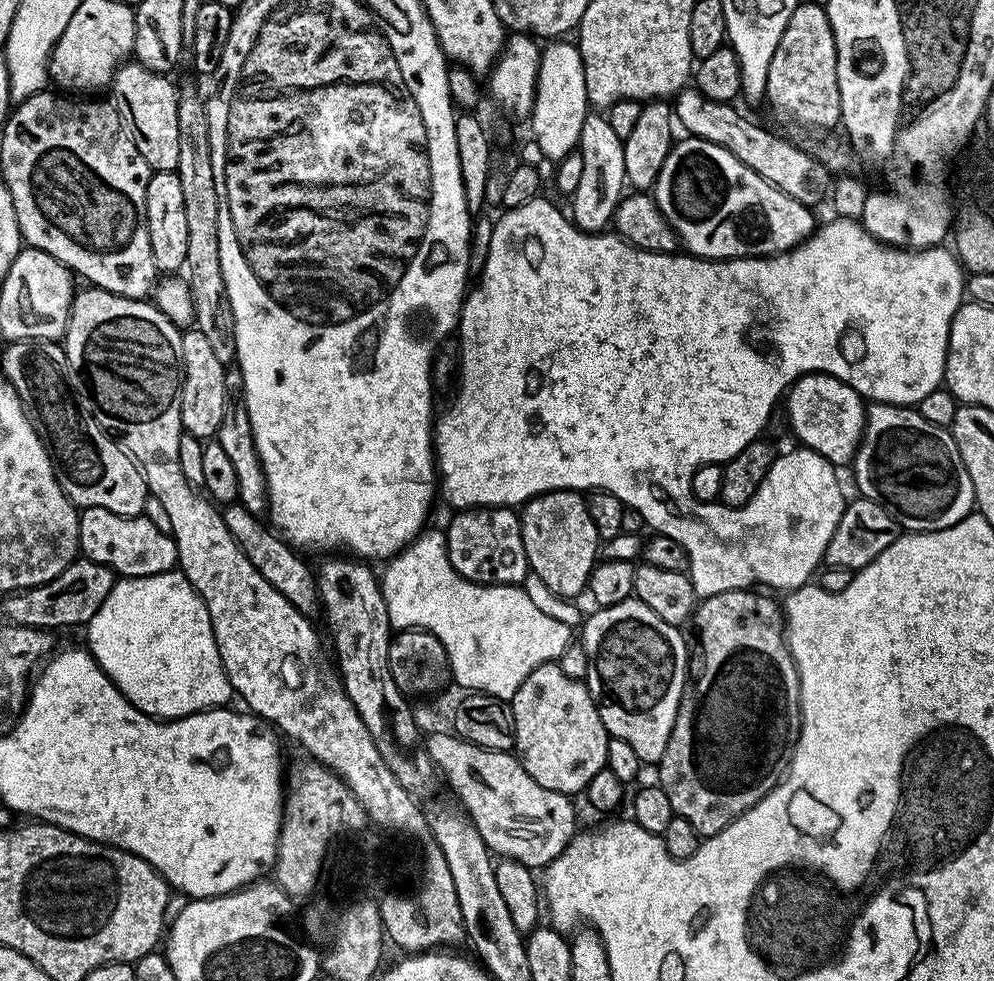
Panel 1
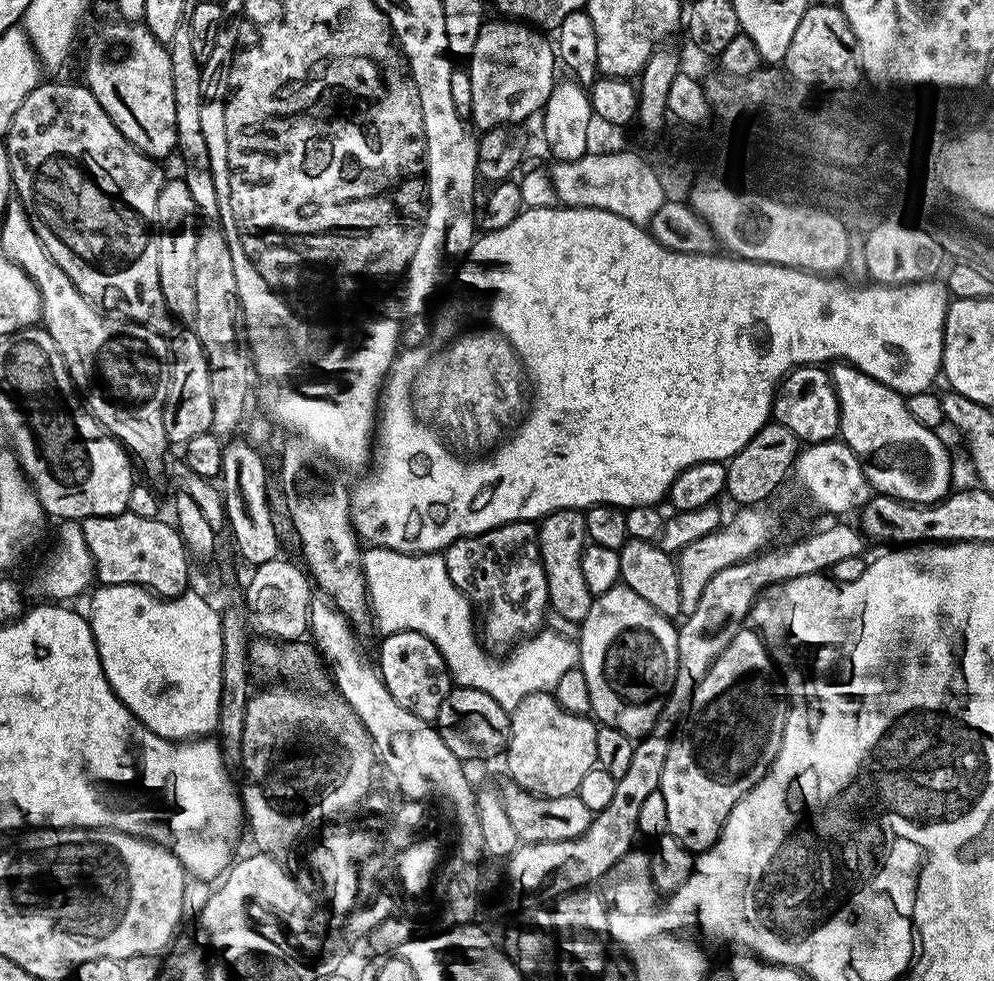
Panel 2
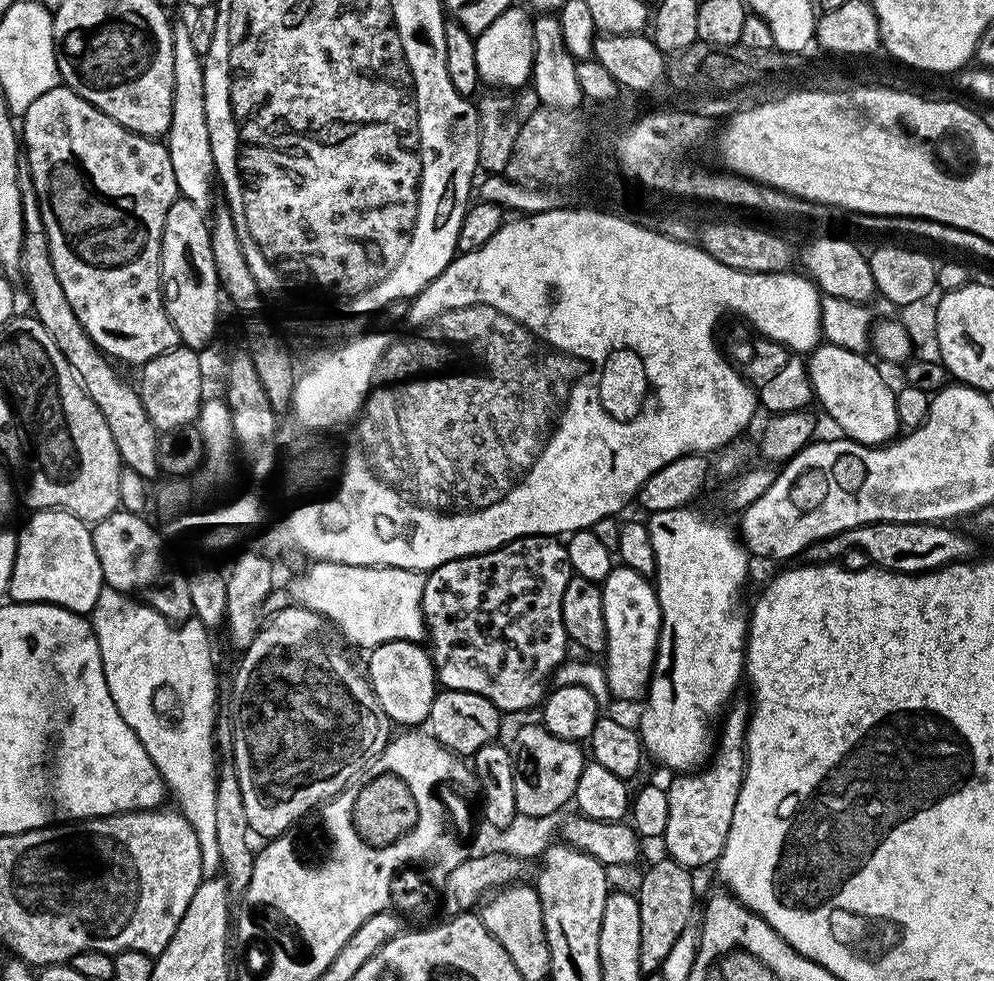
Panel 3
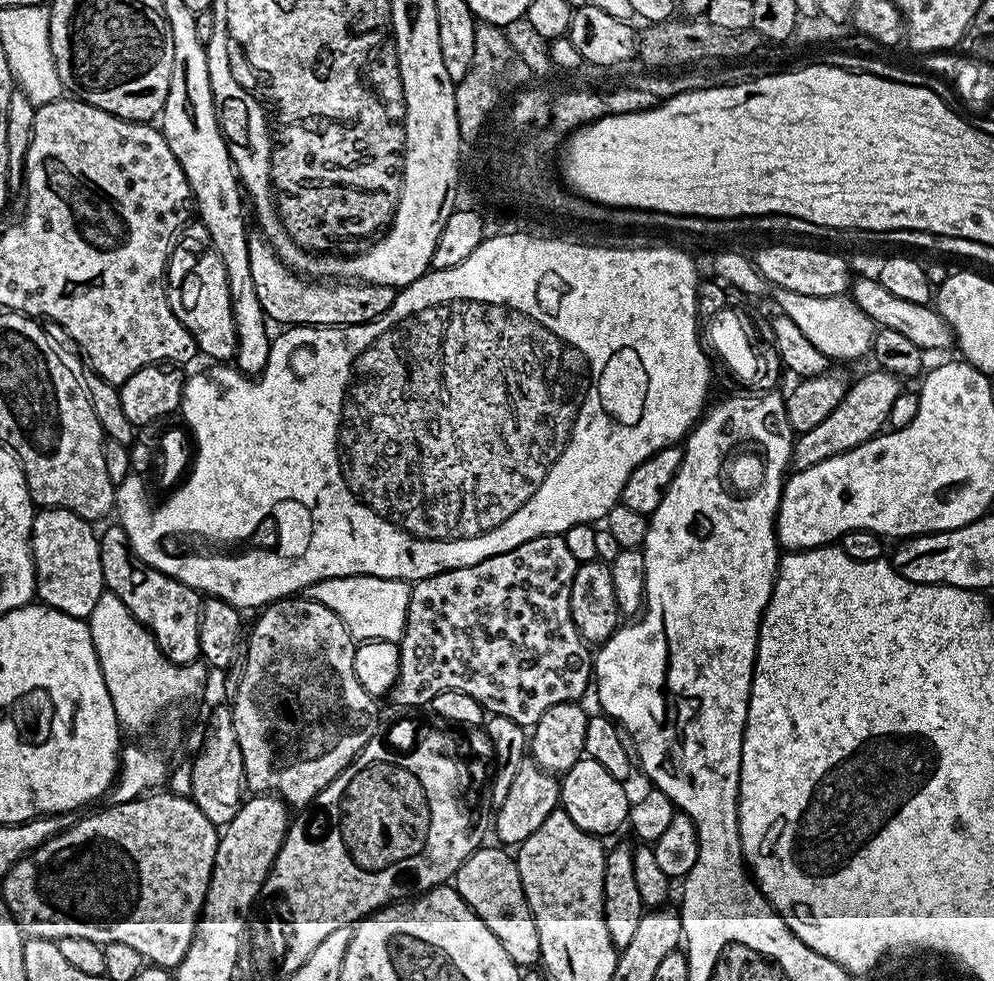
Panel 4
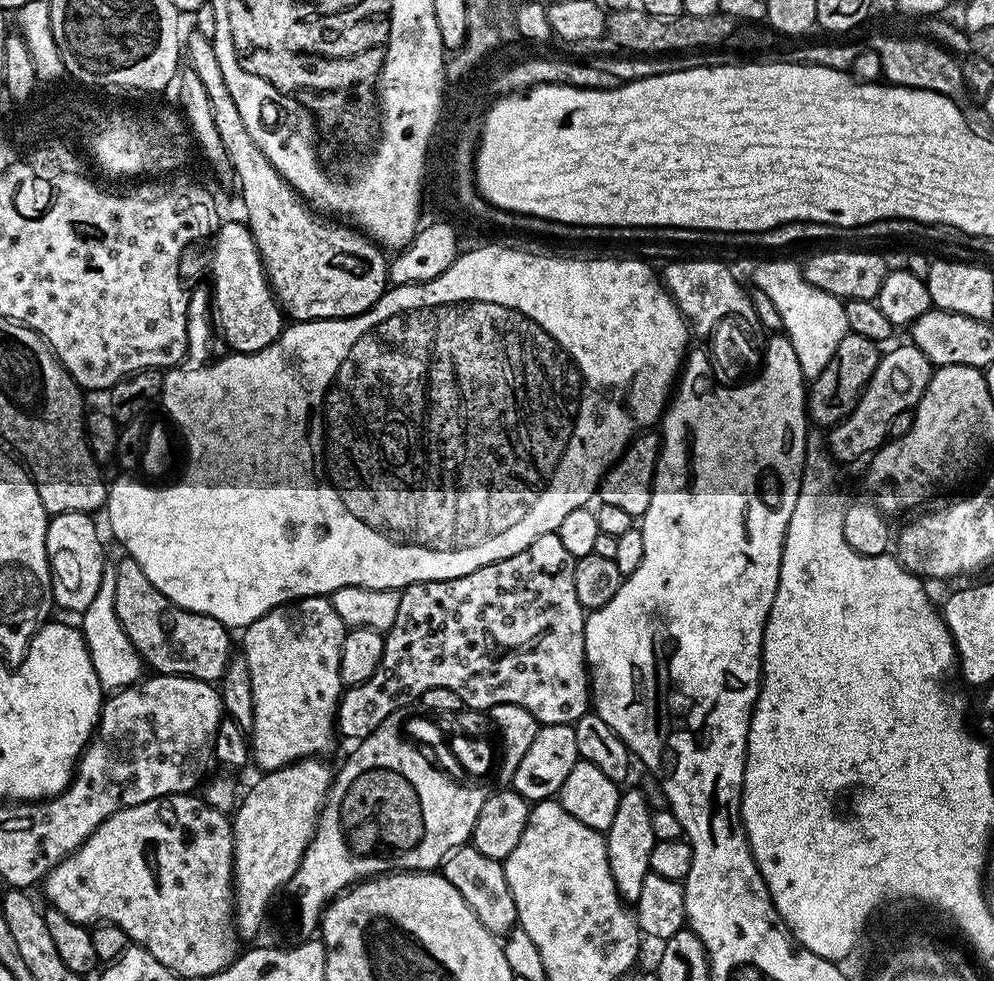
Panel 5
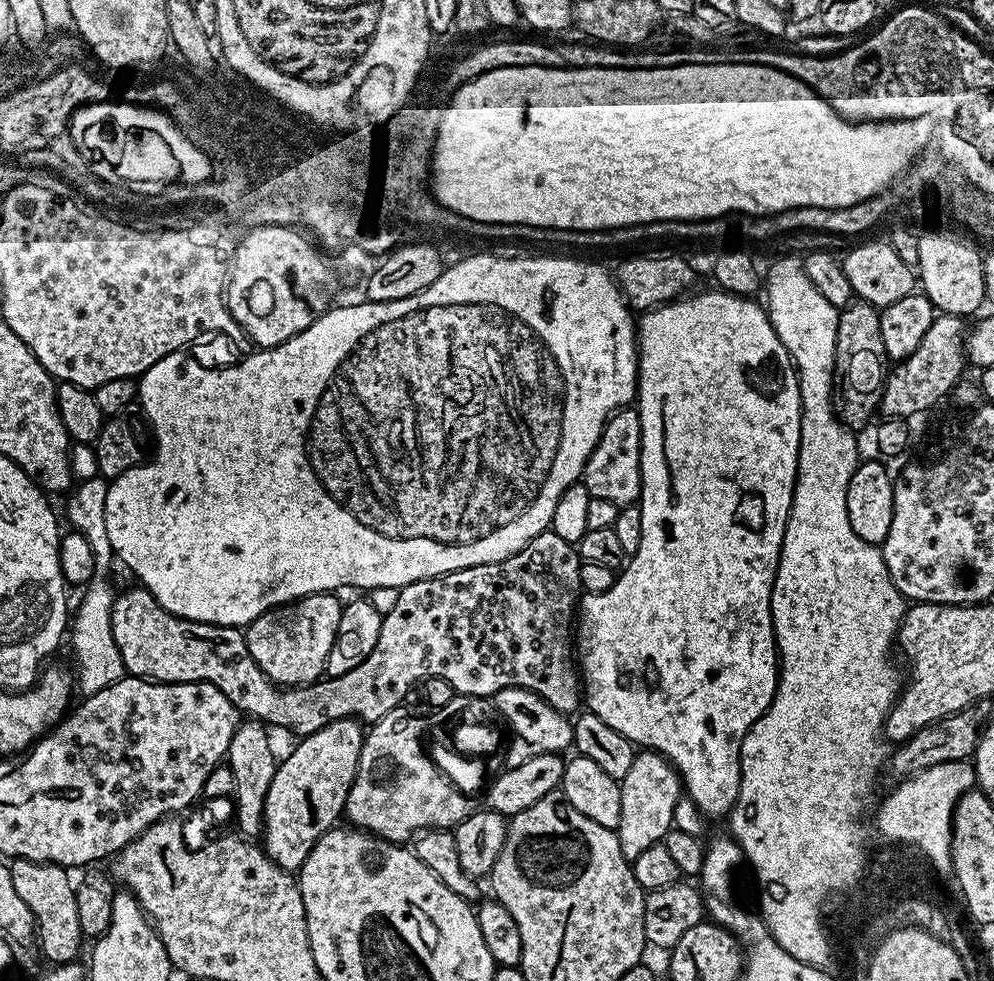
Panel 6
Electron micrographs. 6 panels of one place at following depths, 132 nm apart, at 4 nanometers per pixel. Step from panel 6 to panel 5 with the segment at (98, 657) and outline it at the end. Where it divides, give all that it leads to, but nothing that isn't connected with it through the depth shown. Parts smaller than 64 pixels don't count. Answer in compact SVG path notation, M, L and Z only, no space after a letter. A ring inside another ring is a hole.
M105 567L101 578L101 586L89 608L82 613L82 631L84 641L90 650L90 662L94 662L94 674L98 674L101 689L119 690L129 688L141 679L142 661L134 650L130 638L126 638L126 630L118 622L118 614L114 610L114 574L115 567Z

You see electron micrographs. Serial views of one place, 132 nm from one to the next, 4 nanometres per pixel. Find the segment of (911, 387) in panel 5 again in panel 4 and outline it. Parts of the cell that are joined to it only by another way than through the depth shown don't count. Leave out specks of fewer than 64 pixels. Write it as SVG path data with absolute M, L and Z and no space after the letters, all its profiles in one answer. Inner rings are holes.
M883 370L875 371L860 377L855 383L852 382L842 402L830 412L829 417L795 439L790 465L793 471L801 472L826 458L849 452L854 446L872 440L883 431L887 425L890 407L902 391L902 384L897 376Z

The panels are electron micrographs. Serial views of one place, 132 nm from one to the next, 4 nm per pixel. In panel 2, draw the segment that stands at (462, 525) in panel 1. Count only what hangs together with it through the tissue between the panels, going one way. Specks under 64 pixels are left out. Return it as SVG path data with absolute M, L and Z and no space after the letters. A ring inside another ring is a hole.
M515 520L477 536L463 536L449 548L445 548L442 555L454 586L458 586L478 609L478 632L489 652L507 654L521 640L535 636L545 627L546 617L550 612L548 587L544 559L540 553L540 534L533 521Z

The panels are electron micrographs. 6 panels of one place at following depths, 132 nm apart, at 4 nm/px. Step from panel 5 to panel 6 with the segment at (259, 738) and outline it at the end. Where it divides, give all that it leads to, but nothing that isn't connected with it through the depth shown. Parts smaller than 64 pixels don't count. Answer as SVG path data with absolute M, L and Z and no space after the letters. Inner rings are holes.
M315 592L313 596L303 596L266 610L243 629L250 658L258 662L260 669L275 684L314 684L325 675L330 646L334 646L338 622L342 618L342 600L338 597L339 595L330 592Z

